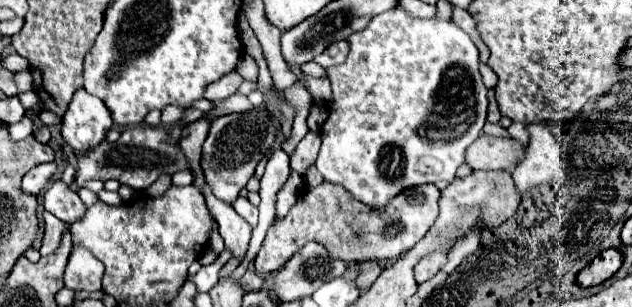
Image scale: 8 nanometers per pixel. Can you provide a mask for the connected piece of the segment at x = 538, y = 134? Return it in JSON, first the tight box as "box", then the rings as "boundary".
{"box":[512,124,566,192],"boundary":[[[530,124],[528,132],[530,144],[526,148],[526,158],[512,170],[512,178],[520,192],[562,178],[566,172],[562,148],[548,130],[548,124]]]}

